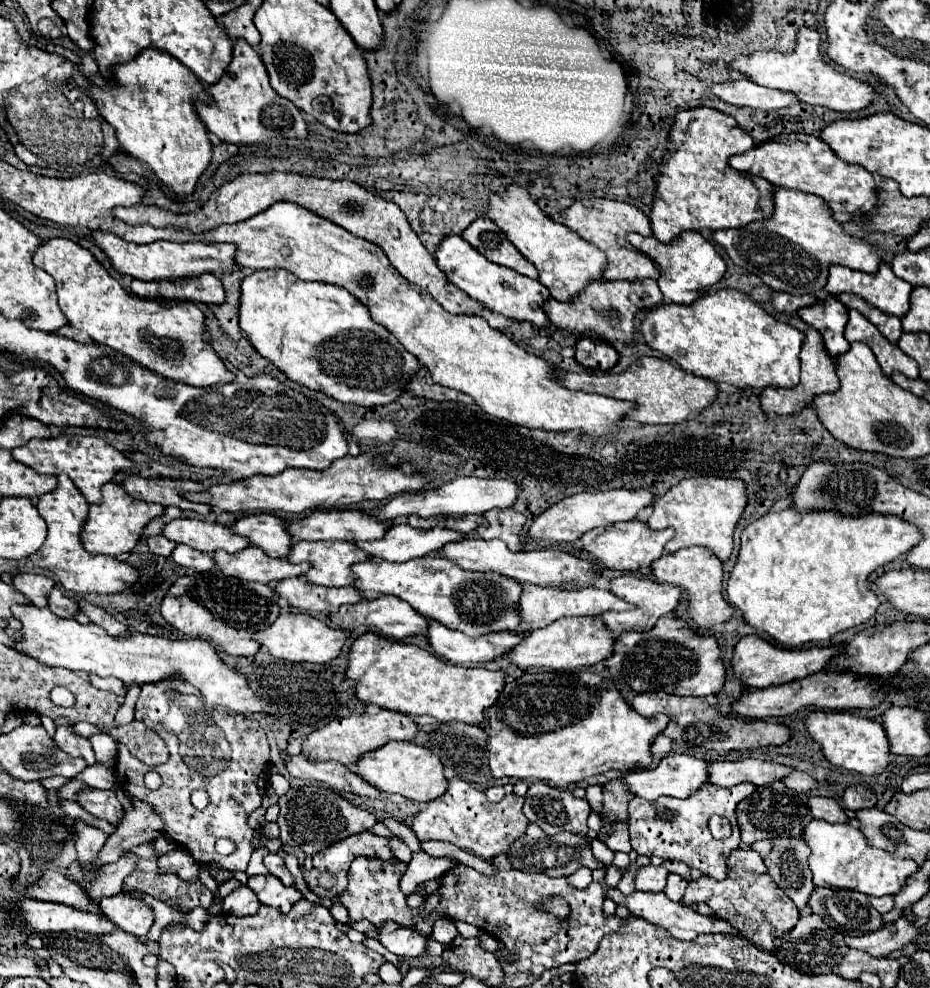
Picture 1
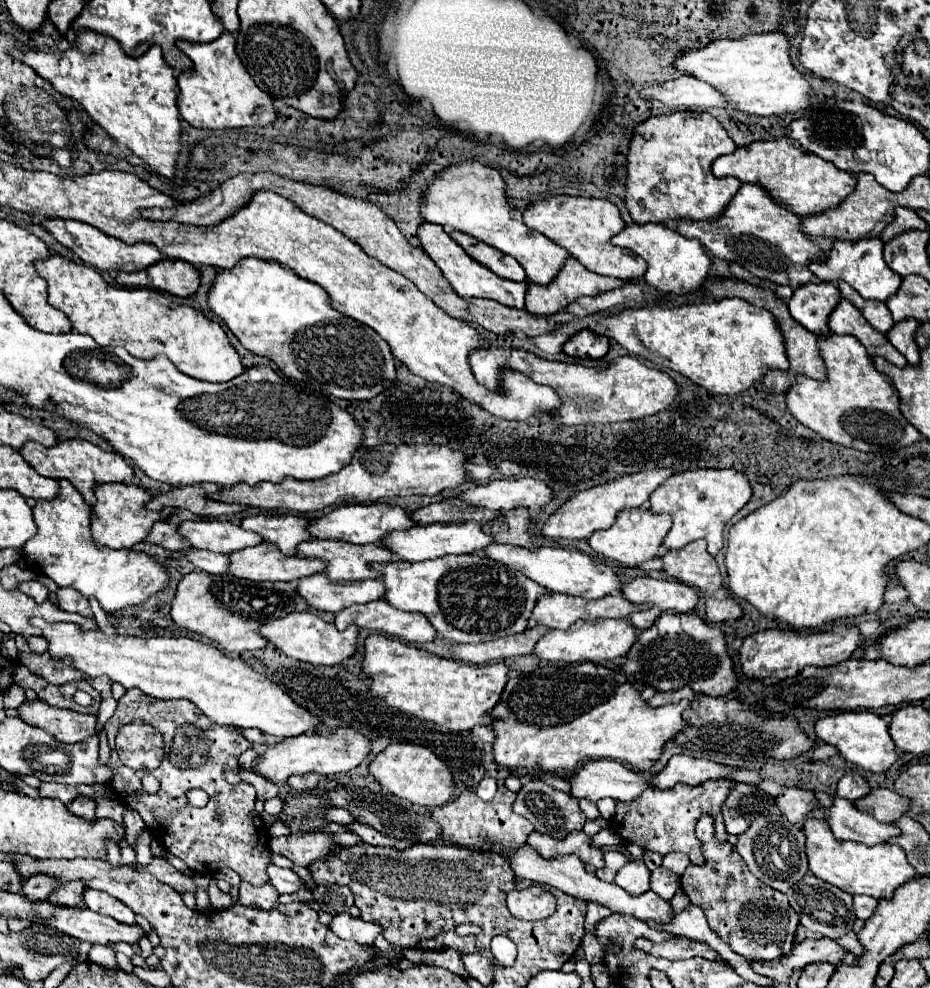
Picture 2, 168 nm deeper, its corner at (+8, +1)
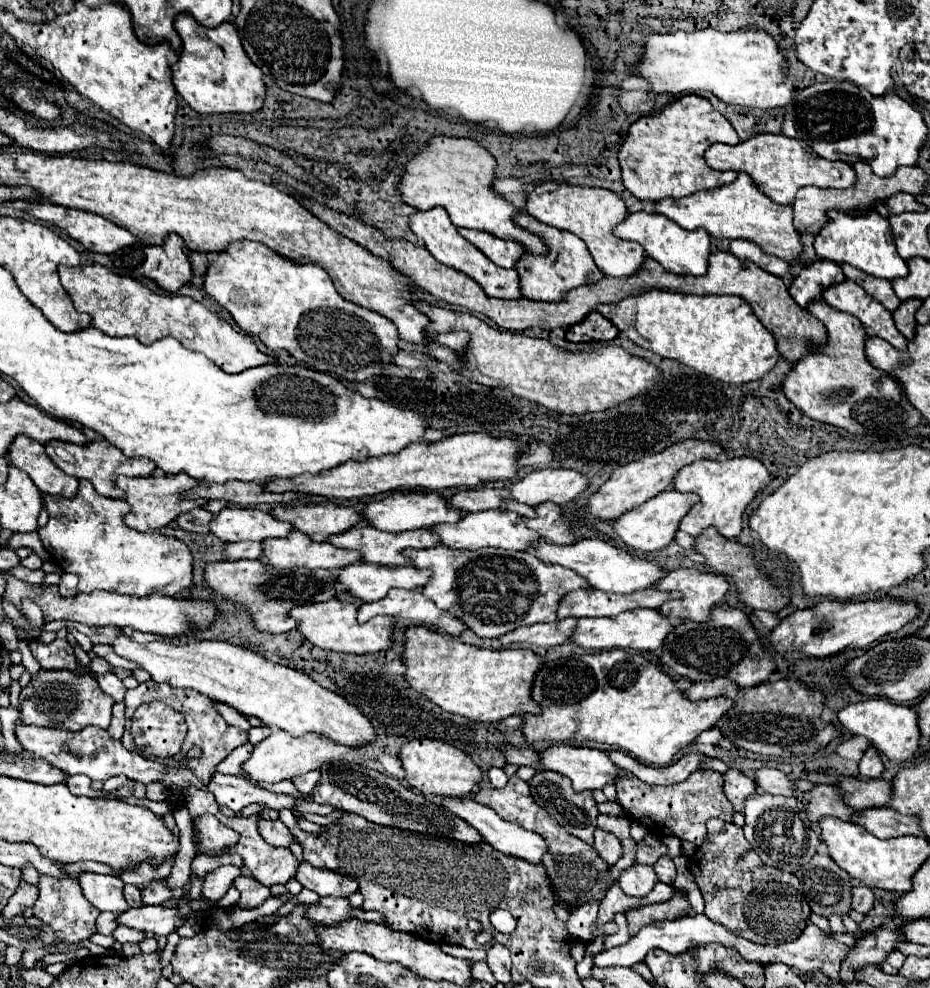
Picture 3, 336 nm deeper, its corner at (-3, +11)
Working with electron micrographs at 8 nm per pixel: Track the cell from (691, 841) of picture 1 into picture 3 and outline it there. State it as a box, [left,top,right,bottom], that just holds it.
[615,770,733,844]

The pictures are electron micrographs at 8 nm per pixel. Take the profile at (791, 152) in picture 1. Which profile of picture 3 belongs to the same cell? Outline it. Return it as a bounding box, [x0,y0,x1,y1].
[705,134,855,204]

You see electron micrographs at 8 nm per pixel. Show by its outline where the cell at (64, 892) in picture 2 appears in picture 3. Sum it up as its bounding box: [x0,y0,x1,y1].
[33,874,99,952]

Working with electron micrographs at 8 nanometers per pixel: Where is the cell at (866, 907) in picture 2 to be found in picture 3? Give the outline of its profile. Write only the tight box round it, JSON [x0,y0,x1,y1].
[851,884,873,914]

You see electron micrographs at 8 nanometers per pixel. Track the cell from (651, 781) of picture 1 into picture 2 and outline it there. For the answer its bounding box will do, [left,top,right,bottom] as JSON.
[572,760,652,802]

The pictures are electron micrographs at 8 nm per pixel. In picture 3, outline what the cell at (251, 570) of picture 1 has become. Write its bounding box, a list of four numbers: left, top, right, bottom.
[263,530,361,570]

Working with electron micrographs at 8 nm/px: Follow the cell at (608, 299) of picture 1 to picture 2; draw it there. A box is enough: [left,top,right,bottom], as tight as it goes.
[526,258,638,316]

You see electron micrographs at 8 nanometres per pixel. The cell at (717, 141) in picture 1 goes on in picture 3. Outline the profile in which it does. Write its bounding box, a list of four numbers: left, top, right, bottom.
[619,96,739,200]

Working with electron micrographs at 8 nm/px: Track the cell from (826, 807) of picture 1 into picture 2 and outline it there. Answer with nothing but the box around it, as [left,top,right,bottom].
[776,788,820,824]

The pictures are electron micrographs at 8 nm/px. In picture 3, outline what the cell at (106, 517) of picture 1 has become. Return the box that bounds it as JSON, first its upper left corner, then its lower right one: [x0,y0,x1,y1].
[117,474,207,532]

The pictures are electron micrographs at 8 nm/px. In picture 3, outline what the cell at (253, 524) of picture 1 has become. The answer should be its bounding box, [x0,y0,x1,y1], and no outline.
[271,504,363,542]

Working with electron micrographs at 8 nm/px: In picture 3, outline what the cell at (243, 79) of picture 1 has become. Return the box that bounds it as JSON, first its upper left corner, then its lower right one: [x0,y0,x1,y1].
[173,12,263,112]

